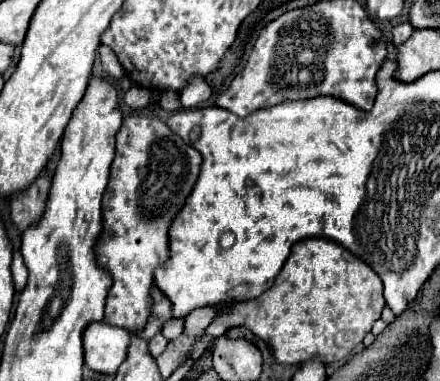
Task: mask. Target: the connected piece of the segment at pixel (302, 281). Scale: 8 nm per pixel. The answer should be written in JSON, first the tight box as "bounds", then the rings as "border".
{"bounds":[207,237,383,365],"border":[[[311,237],[293,245],[271,289],[257,299],[233,301],[223,307],[207,333],[219,337],[227,329],[243,325],[271,347],[277,363],[293,365],[311,359],[333,363],[363,341],[375,319],[381,317],[383,307],[383,285],[369,265],[331,239]]]}

